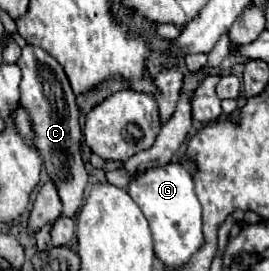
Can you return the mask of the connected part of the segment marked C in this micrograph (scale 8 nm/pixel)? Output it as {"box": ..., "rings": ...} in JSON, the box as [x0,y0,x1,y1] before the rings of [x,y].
{"box":[17,45,87,218],"rings":[[[27,45],[17,65],[23,71],[21,105],[31,117],[35,147],[41,153],[45,171],[59,193],[63,215],[69,215],[72,218],[83,203],[83,193],[87,187],[87,171],[81,161],[83,135],[81,135],[81,125],[79,125],[79,107],[75,103],[73,89],[69,87],[69,81],[65,73],[61,71],[61,65],[49,53],[41,51],[41,47]]]}

